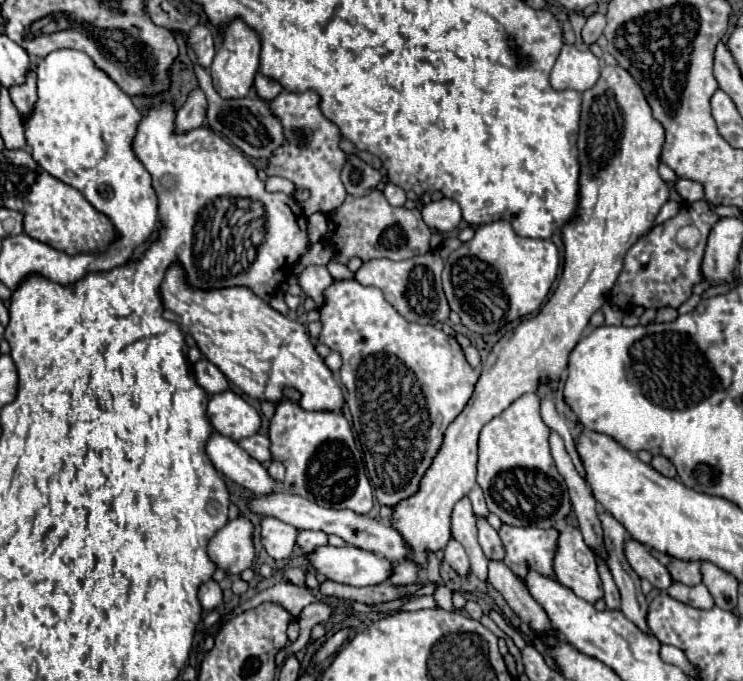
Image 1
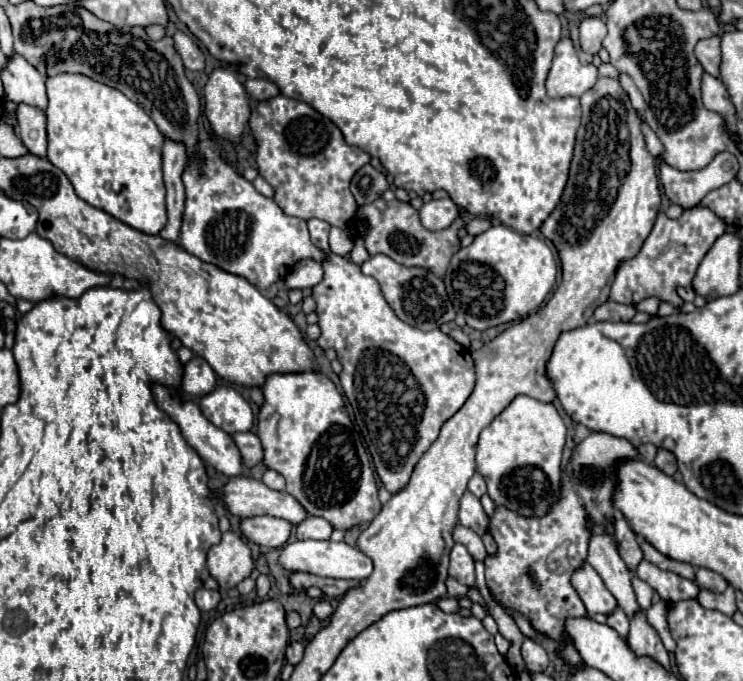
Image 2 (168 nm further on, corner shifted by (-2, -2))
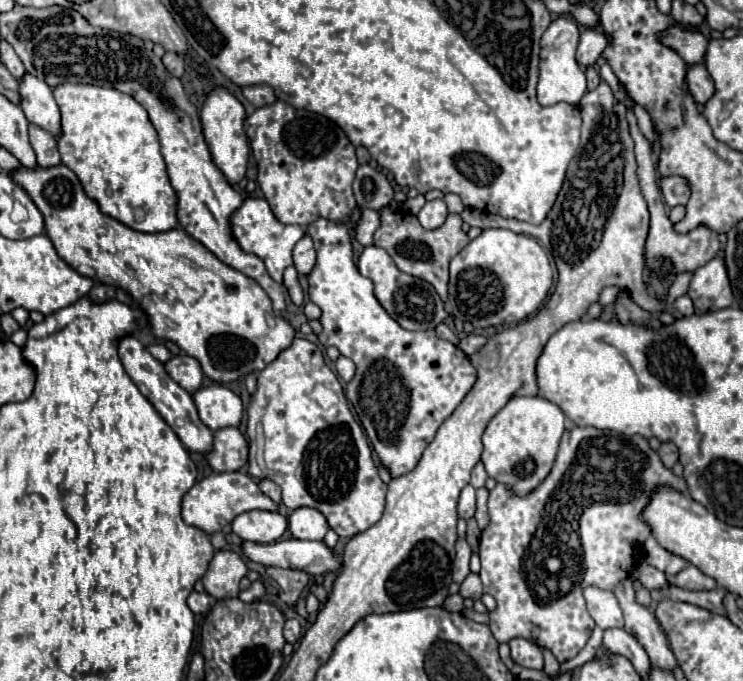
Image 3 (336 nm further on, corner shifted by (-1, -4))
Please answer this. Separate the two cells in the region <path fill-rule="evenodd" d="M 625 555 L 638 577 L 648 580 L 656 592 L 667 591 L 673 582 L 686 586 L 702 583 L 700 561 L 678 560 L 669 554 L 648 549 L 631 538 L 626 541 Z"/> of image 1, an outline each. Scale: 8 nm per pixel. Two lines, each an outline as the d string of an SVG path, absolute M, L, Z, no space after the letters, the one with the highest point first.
M629 538L625 544L625 555L638 577L648 580L654 591L667 591L675 582L668 569L650 554L646 545Z
M649 549L650 554L663 564L670 572L675 582L681 582L686 586L695 586L702 583L701 563L695 560L678 560L669 554Z

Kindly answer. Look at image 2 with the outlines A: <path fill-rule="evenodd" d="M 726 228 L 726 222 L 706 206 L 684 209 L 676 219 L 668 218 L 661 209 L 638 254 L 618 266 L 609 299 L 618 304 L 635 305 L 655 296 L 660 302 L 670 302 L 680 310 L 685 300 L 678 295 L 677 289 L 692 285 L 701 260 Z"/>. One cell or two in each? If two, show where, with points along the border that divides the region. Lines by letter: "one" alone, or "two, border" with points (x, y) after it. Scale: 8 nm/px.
A: one

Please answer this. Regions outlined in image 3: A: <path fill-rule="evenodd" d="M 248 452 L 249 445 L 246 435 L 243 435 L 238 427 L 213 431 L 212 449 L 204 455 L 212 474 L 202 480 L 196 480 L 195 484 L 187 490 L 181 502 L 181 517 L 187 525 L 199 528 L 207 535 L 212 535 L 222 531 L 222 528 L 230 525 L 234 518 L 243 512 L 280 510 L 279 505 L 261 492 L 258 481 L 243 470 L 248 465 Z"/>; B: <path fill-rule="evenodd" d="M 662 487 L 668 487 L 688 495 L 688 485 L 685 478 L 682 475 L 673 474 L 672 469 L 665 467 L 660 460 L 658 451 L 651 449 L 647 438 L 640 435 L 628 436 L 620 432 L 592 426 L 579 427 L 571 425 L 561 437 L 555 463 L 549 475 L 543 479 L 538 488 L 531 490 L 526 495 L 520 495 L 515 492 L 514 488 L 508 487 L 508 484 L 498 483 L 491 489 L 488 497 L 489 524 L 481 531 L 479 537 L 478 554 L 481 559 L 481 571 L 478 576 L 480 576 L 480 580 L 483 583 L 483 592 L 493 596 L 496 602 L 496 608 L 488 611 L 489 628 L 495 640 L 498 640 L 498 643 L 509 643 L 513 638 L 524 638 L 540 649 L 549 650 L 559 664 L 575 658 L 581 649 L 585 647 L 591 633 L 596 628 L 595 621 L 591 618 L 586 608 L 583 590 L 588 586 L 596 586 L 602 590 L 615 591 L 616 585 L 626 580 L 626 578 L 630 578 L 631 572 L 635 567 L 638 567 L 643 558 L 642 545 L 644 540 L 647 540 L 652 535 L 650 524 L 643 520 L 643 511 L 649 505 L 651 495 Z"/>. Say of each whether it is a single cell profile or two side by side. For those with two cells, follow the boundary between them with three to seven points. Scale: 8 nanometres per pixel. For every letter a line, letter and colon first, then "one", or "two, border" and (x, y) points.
A: two, border (242, 470), (227, 471), (212, 473)
B: one

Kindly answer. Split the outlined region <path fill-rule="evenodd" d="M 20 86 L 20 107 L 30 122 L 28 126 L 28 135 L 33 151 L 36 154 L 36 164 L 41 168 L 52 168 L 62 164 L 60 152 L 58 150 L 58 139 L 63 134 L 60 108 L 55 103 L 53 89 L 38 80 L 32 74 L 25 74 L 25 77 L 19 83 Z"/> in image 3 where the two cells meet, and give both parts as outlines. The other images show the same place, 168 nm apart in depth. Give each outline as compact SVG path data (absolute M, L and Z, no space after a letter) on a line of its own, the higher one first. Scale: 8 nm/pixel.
M28 73L19 86L20 107L27 121L49 132L53 138L61 138L60 108L55 103L53 89Z
M35 124L28 126L28 135L33 151L36 154L36 164L41 168L52 168L62 164L58 150L58 139Z

